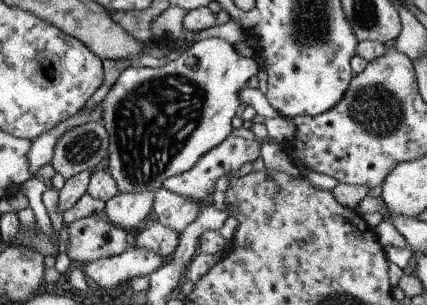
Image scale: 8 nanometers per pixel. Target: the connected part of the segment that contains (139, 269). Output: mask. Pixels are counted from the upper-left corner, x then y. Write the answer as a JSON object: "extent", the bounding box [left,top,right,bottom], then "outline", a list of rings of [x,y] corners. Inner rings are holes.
{"extent":[82,246,165,288],"outline":[[[141,246],[128,247],[123,253],[94,262],[83,263],[82,274],[90,283],[102,288],[128,285],[135,276],[149,275],[159,269],[165,259]]]}

